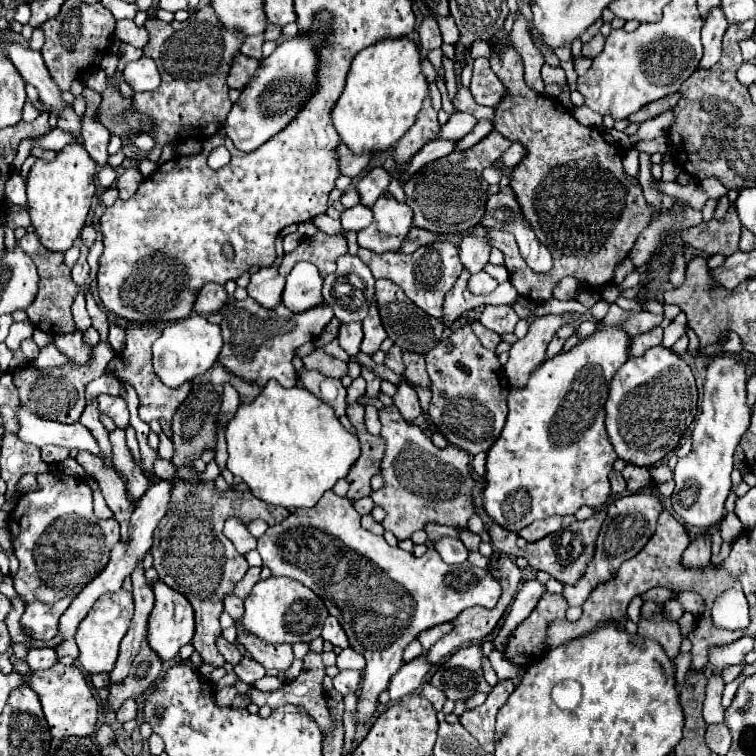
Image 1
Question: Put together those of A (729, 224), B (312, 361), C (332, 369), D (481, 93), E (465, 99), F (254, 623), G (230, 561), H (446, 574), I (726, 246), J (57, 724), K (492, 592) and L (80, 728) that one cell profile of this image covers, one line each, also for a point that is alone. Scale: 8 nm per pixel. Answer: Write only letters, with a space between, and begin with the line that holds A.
A I
B C
D
E
F
G
H K
J L

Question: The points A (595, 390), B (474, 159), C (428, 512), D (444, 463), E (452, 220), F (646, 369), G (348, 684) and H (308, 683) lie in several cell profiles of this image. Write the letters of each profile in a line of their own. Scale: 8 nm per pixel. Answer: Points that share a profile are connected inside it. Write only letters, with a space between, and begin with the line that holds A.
A
B E
C D
F
G
H

